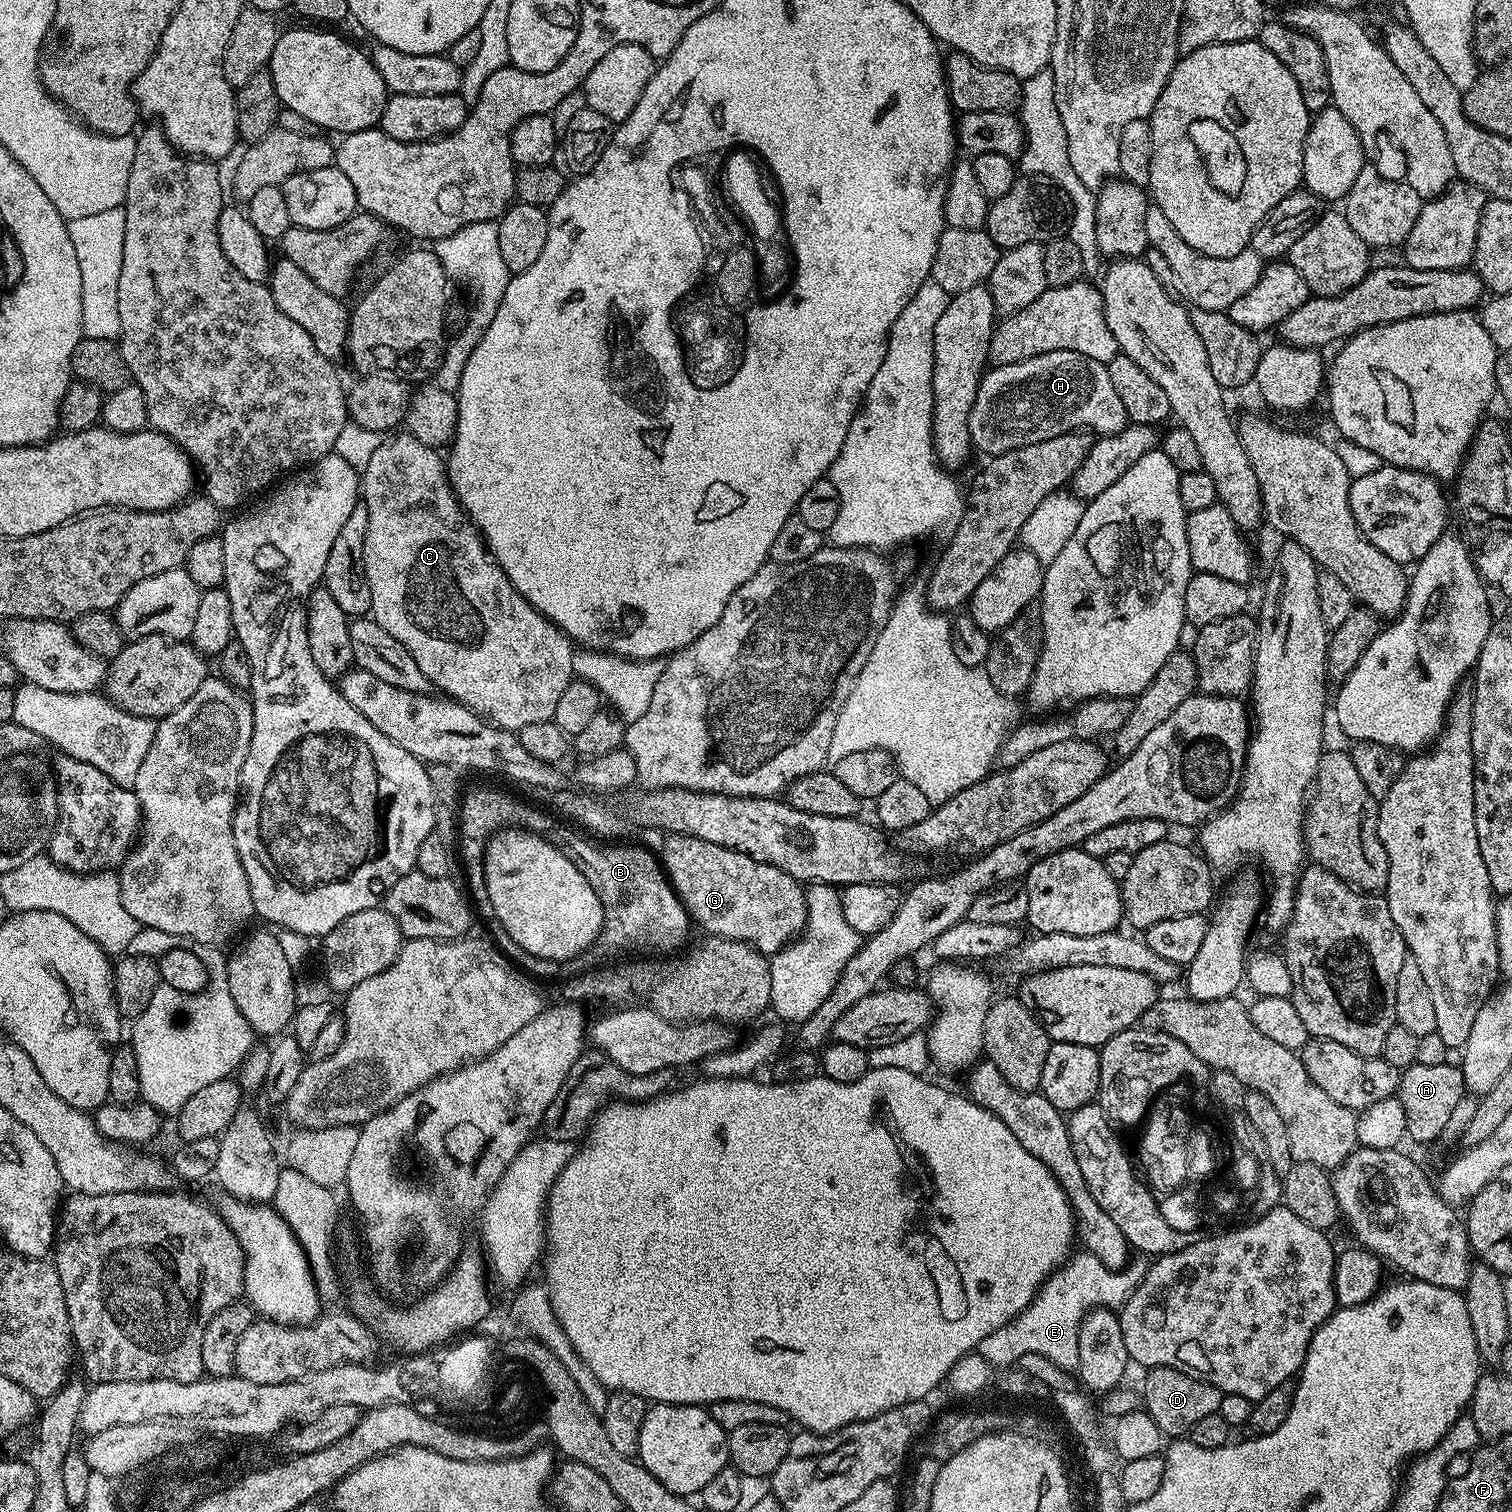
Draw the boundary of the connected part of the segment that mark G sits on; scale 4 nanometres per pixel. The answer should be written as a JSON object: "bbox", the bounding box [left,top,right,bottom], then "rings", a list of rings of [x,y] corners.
{"bbox":[658,834,808,958],"rings":[[[672,834],[667,839],[668,841],[660,848],[660,854],[658,850],[658,860],[660,856],[661,862],[664,863],[663,875],[672,884],[676,897],[684,904],[689,917],[695,923],[697,920],[705,928],[708,936],[737,940],[757,948],[759,952],[771,958],[804,931],[808,907],[805,900],[806,888],[801,881],[778,870],[778,866],[758,862],[747,856],[745,852],[699,840],[697,836]]]}

